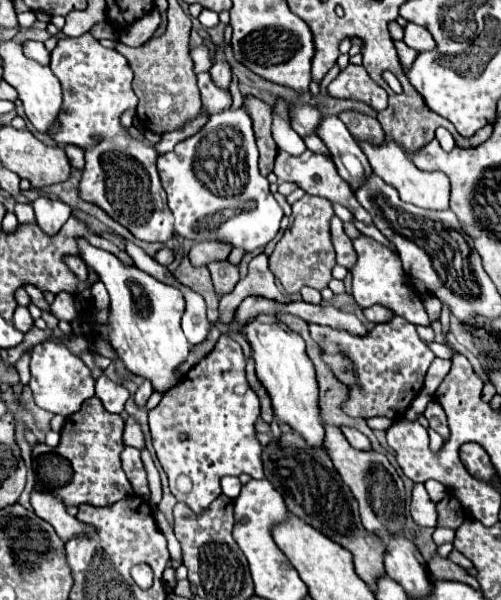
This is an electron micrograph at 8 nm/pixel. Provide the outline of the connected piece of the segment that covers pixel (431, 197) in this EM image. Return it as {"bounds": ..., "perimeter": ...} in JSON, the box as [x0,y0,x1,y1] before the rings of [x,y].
{"bounds":[359,139,449,209],"perimeter":[[[385,139],[383,143],[375,145],[369,141],[359,141],[359,147],[363,149],[371,169],[389,185],[393,185],[399,193],[399,197],[405,203],[423,207],[423,209],[447,209],[449,207],[449,179],[445,173],[429,173],[421,171],[411,163],[411,157],[405,153],[405,149],[399,143],[393,143],[393,139]]]}

